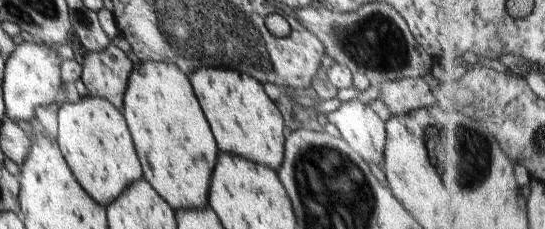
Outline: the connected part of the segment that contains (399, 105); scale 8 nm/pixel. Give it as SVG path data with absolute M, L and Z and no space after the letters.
M406 77L380 86L380 99L392 115L408 114L419 108L430 108L437 103L433 94L434 79Z

